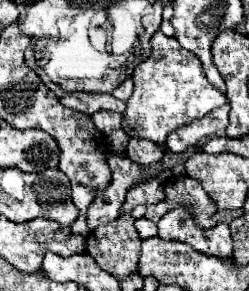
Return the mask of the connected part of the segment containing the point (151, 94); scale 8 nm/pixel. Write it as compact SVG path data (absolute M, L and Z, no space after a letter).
M160 30L152 36L150 46L152 54L134 68L134 94L126 102L128 108L122 126L128 136L164 144L170 132L221 107L227 102L227 98L206 80L202 62L196 54L184 48L172 50L172 38L164 36Z

